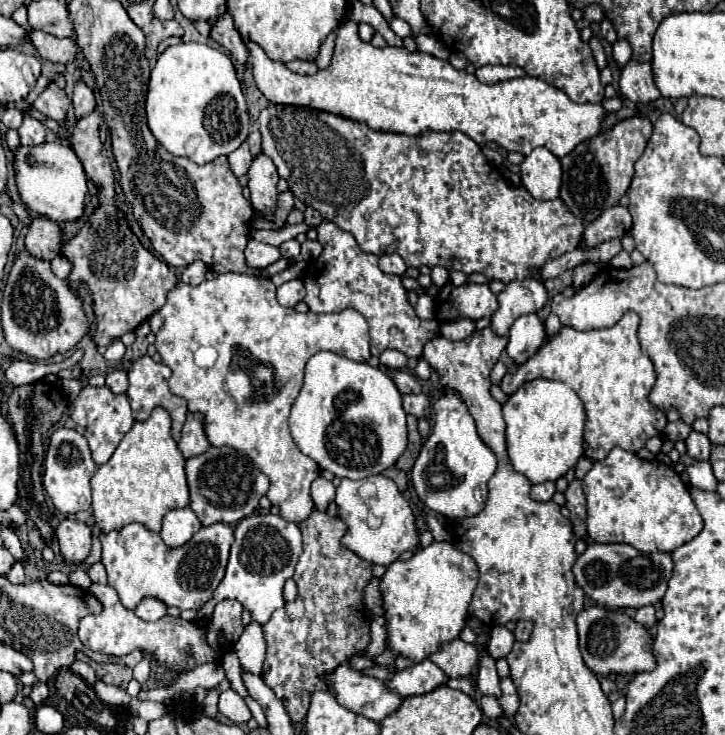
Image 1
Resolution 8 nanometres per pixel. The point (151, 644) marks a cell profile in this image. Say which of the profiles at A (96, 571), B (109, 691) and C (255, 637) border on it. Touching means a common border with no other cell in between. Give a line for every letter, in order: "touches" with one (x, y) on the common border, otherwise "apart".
A: touches (100, 583)
B: apart
C: touches (238, 637)

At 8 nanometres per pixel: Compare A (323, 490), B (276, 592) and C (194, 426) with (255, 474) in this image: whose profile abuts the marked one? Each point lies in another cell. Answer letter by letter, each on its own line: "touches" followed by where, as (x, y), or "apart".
A: apart
B: touches (244, 518)
C: touches (198, 454)

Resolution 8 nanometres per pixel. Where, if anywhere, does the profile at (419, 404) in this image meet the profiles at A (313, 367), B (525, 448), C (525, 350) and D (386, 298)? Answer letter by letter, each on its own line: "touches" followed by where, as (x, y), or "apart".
A: touches (402, 406)
B: apart
C: apart
D: apart

